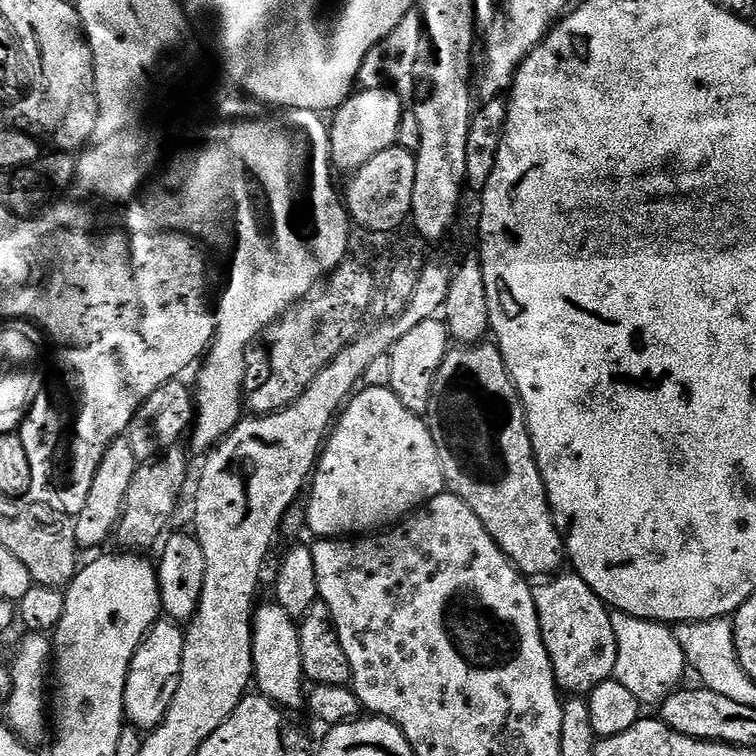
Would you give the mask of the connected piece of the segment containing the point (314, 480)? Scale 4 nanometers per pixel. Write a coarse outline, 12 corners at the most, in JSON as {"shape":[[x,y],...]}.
{"shape":[[357,391],[311,477],[308,528],[387,529],[445,491],[431,427]]}

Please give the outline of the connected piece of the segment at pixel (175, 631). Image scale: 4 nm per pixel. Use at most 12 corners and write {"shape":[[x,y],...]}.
{"shape":[[161,619],[130,662],[124,714],[147,734],[180,689],[185,629]]}

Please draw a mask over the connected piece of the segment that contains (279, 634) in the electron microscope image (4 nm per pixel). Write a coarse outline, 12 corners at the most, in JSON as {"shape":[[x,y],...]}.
{"shape":[[278,603],[252,618],[252,675],[277,708],[305,707],[300,629]]}

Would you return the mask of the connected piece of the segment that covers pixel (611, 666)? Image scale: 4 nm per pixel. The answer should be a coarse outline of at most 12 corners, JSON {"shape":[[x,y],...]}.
{"shape":[[575,571],[537,583],[561,693],[613,679],[612,612]]}

